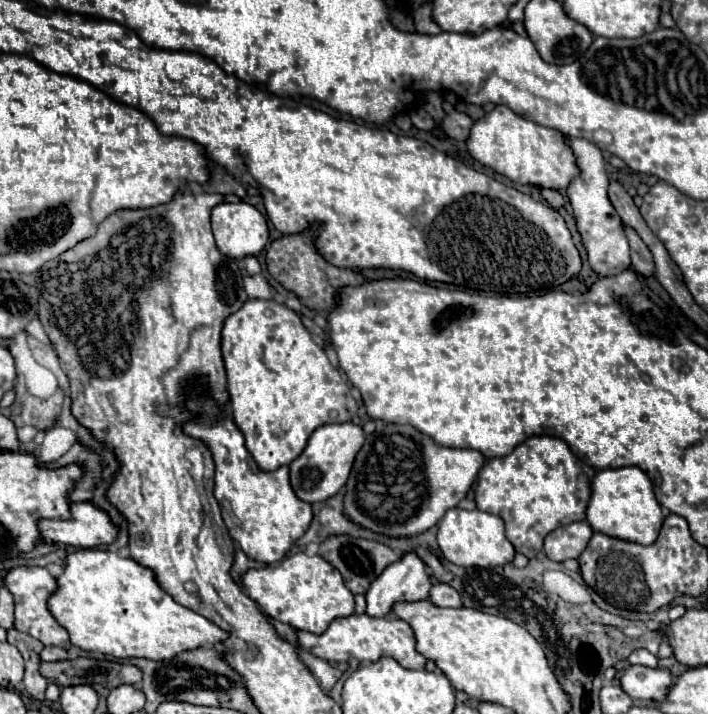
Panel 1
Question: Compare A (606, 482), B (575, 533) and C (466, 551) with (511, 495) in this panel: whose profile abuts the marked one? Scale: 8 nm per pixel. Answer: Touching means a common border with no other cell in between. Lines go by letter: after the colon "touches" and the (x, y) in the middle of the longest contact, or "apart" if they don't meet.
A: touches (590, 494)
B: touches (557, 528)
C: touches (502, 522)

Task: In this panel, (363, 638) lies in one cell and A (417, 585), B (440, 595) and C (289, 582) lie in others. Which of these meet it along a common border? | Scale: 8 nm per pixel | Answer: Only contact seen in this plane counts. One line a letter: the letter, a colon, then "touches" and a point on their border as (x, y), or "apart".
A: touches (377, 616)
B: apart
C: touches (327, 628)

